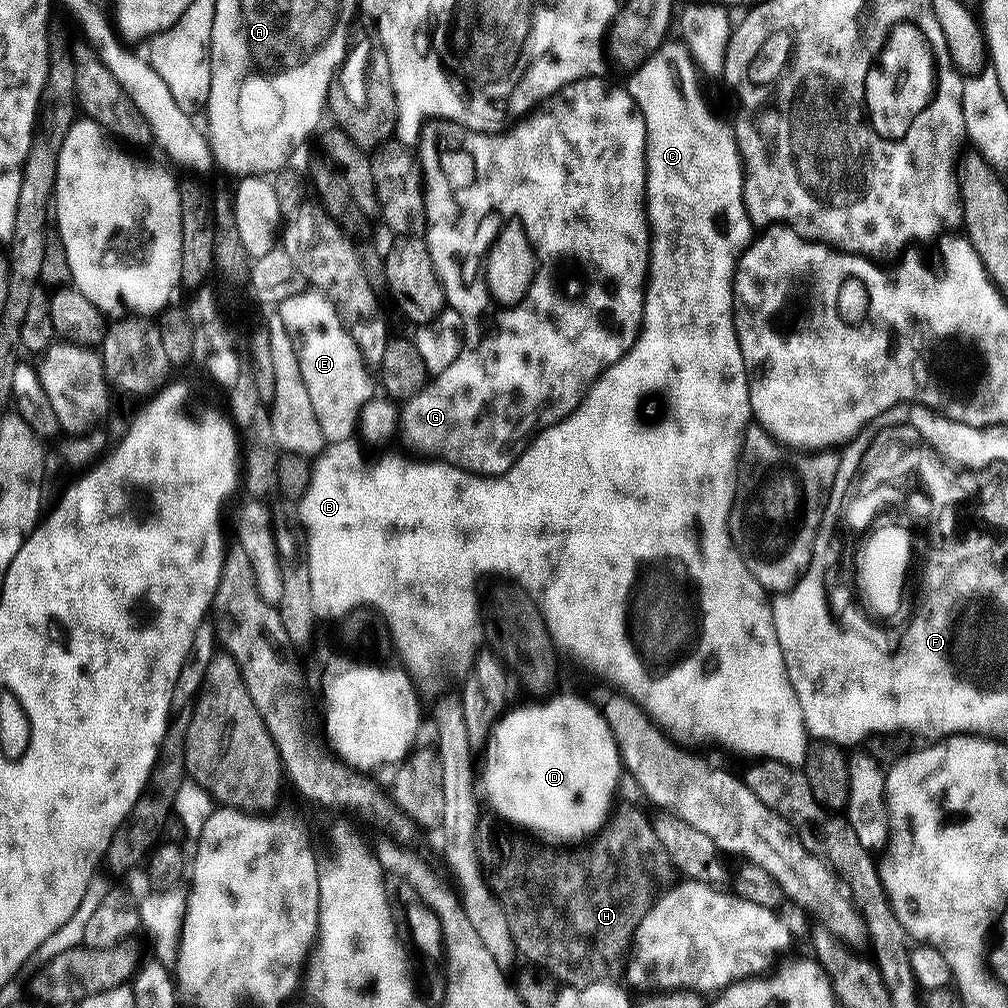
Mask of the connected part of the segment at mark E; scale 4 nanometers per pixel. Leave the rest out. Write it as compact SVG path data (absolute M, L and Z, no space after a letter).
M305 290L298 293L296 296L288 297L278 305L278 310L282 314L282 322L286 326L286 330L294 337L298 362L300 363L300 369L302 370L302 382L306 386L306 394L310 394L310 406L314 406L314 418L318 418L318 426L322 430L325 441L331 442L334 440L353 439L354 433L358 428L360 410L364 403L373 399L374 396L374 392L372 392L372 380L374 384L374 378L373 375L371 378L367 368L364 366L364 360L366 361L365 353L360 351L360 347L356 344L355 338L348 333L348 329L344 326L344 321L341 320L339 314L336 312L336 306L333 304L332 299L325 296L324 293L319 290Z

